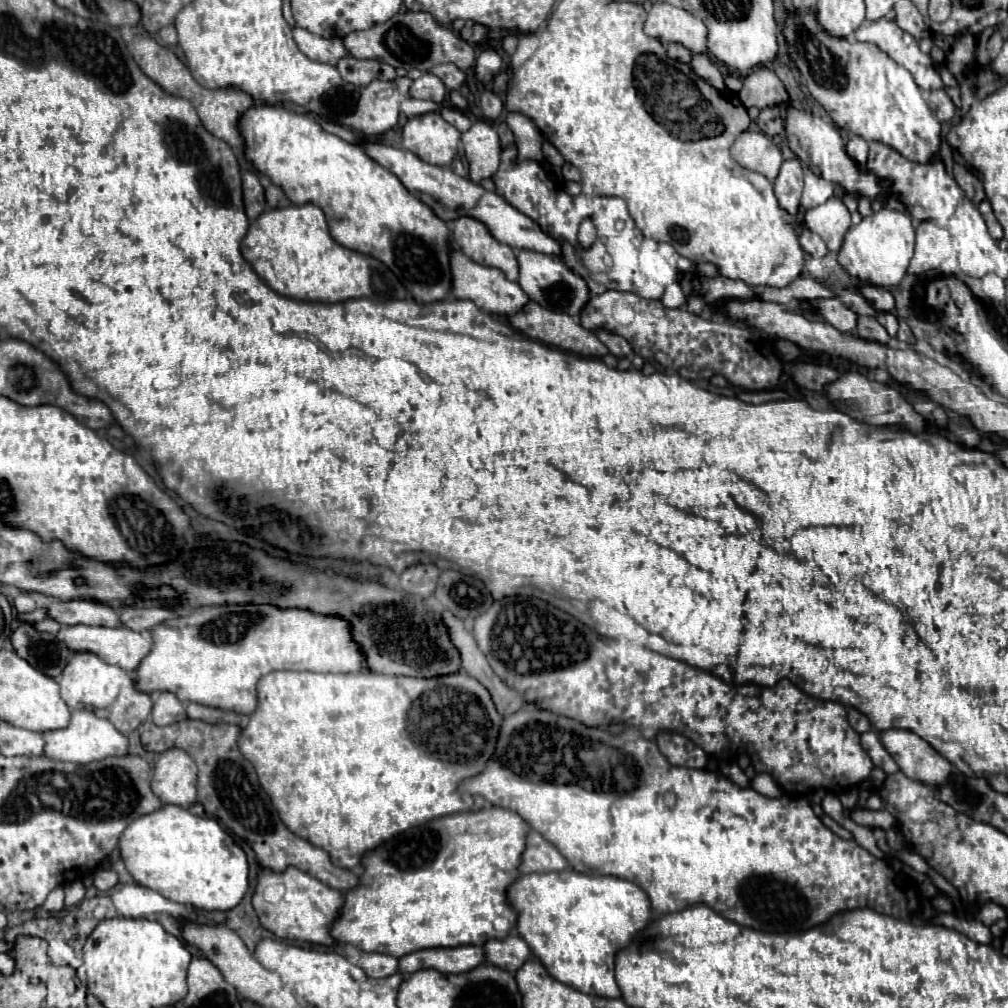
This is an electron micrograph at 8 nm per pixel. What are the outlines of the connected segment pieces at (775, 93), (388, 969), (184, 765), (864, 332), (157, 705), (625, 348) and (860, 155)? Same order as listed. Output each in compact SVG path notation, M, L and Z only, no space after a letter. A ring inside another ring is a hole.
M755 68L749 76L743 78L743 86L739 90L741 102L749 106L771 106L789 100L789 94L777 74L769 68Z
M377 952L361 954L357 966L363 968L367 976L385 978L385 976L391 976L397 972L397 958L393 958L389 954L377 954Z
M179 748L159 754L151 788L163 804L191 808L197 794L197 766L191 756Z
M859 316L857 318L857 334L865 340L875 340L881 344L889 342L887 330L873 316Z
M163 692L155 702L153 702L153 712L151 712L151 718L157 726L169 726L173 722L179 722L179 720L185 720L187 714L185 714L185 706L183 702L171 694L171 692Z
M597 330L597 336L599 336L599 340L609 348L609 352L613 354L613 356L617 356L617 358L625 358L625 356L629 356L633 350L631 350L631 344L625 340L625 338L621 338L621 336L617 336L617 334L611 334L611 332L607 332L607 330Z
M853 136L853 138L847 142L845 150L849 152L849 156L851 156L857 164L865 166L865 162L867 162L867 142L865 142L861 136Z

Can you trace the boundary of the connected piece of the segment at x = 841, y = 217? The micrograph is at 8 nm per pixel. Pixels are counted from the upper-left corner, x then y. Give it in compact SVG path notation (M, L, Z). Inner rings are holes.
M831 196L821 206L807 210L805 226L819 234L831 252L837 252L843 244L845 232L851 228L851 216L839 196Z

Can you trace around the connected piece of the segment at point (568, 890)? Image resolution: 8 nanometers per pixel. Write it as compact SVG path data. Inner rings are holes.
M565 868L547 874L521 874L509 886L507 900L517 912L515 926L519 936L545 964L549 976L585 994L621 996L613 974L615 954L653 922L651 902L637 884L615 876L589 876Z

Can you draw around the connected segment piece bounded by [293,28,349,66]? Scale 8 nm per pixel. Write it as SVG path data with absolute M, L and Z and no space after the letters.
M295 28L293 30L293 38L299 46L299 50L311 58L311 60L317 60L317 62L325 62L325 64L331 64L335 66L343 56L347 56L347 48L343 46L343 40L341 38L331 38L331 40L325 40L321 36L315 36L303 28Z

